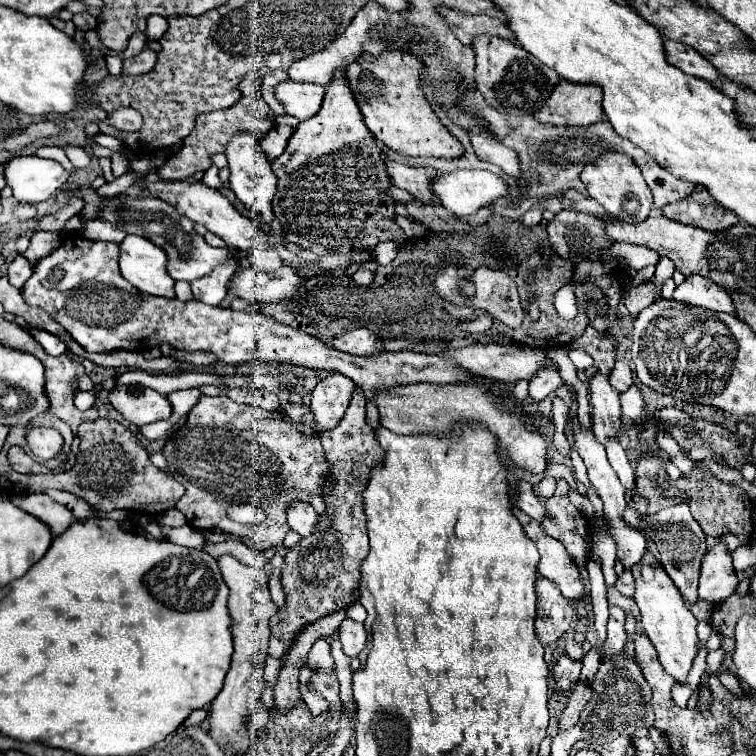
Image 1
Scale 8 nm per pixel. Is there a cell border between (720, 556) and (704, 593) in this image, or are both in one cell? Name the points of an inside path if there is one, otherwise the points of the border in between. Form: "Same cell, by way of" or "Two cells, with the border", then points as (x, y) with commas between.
Same cell, by way of (712, 583)

